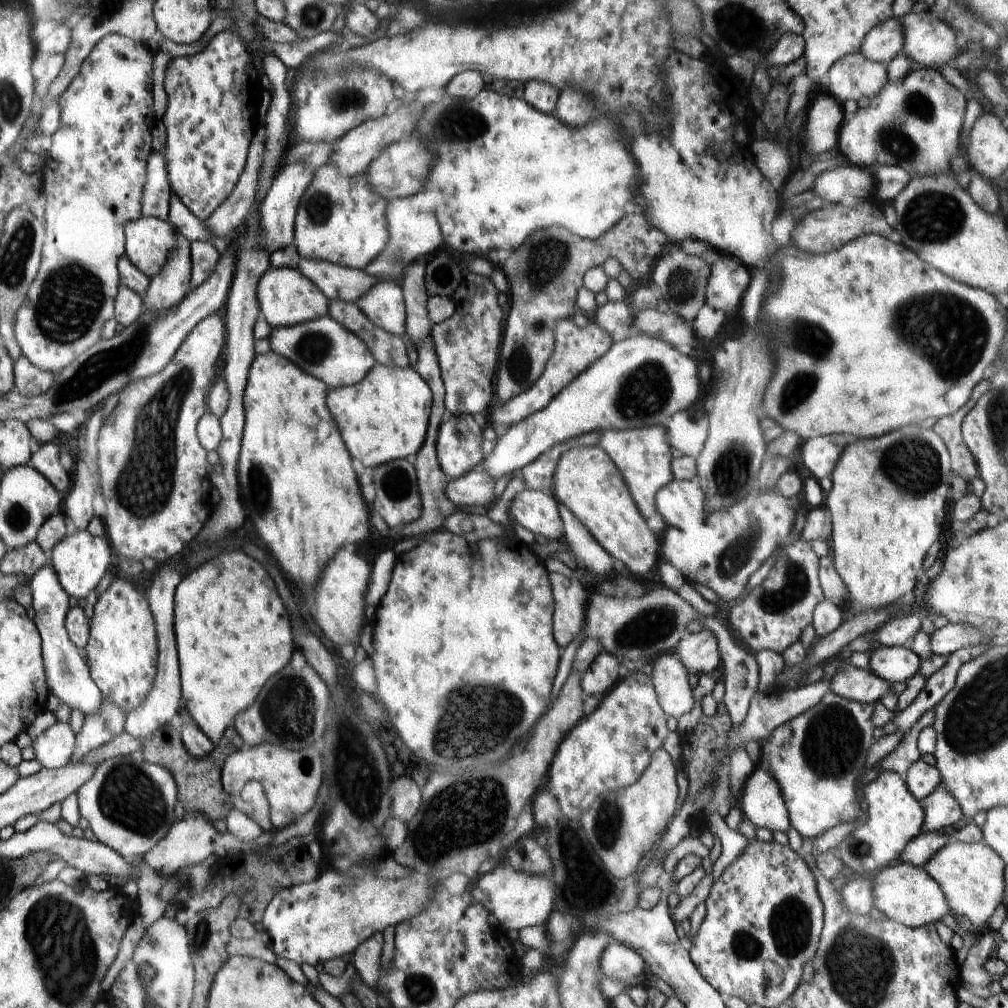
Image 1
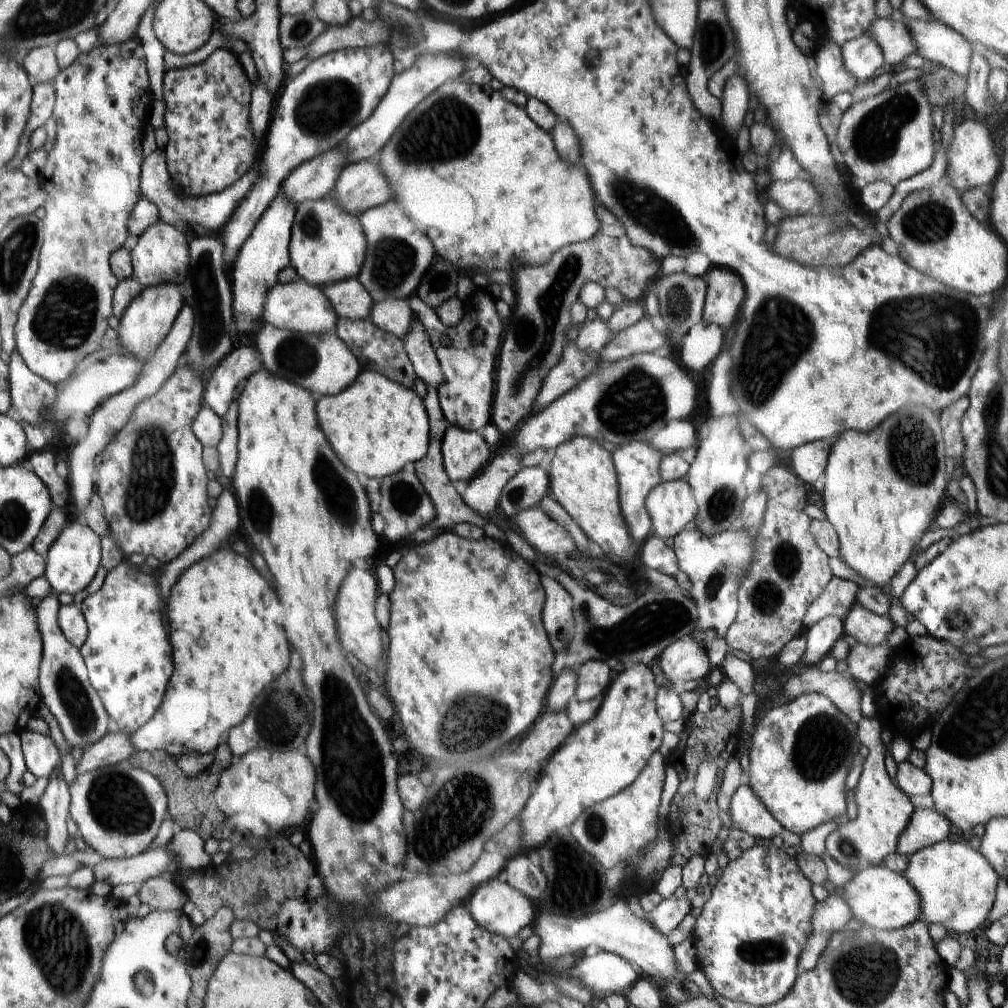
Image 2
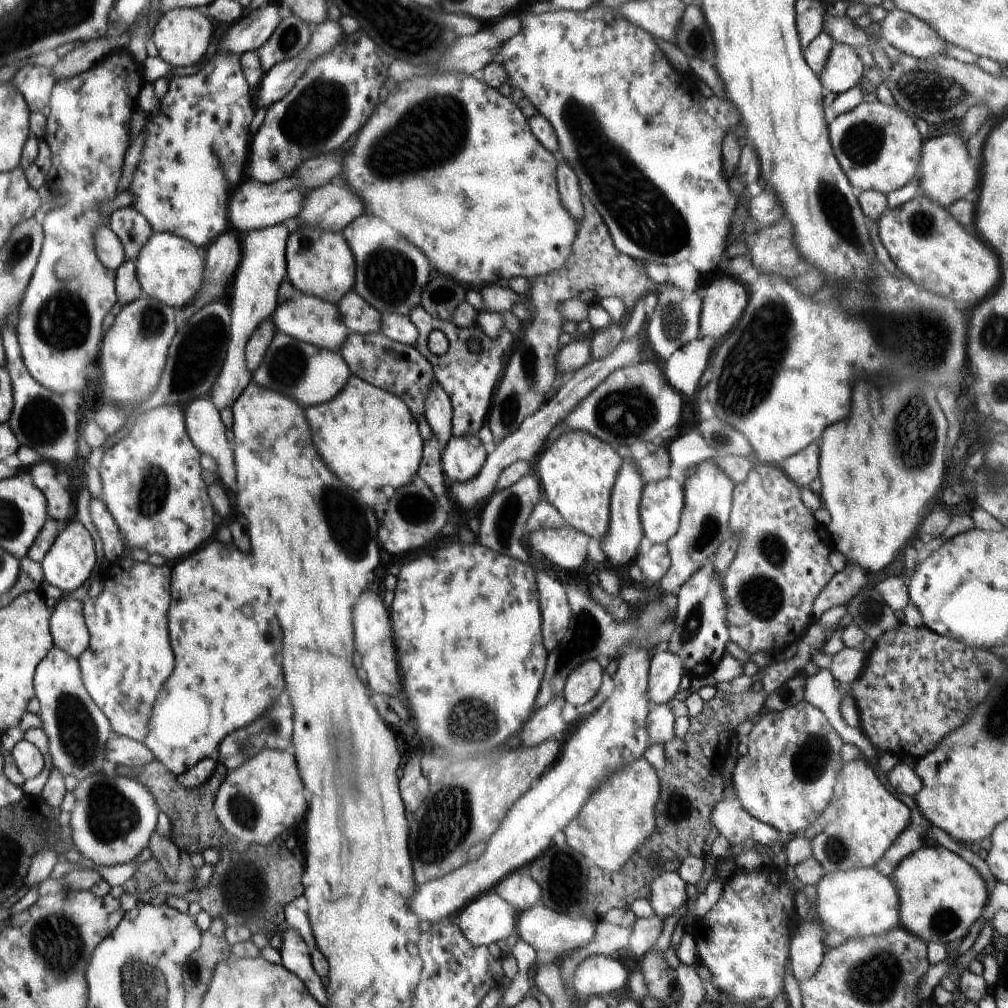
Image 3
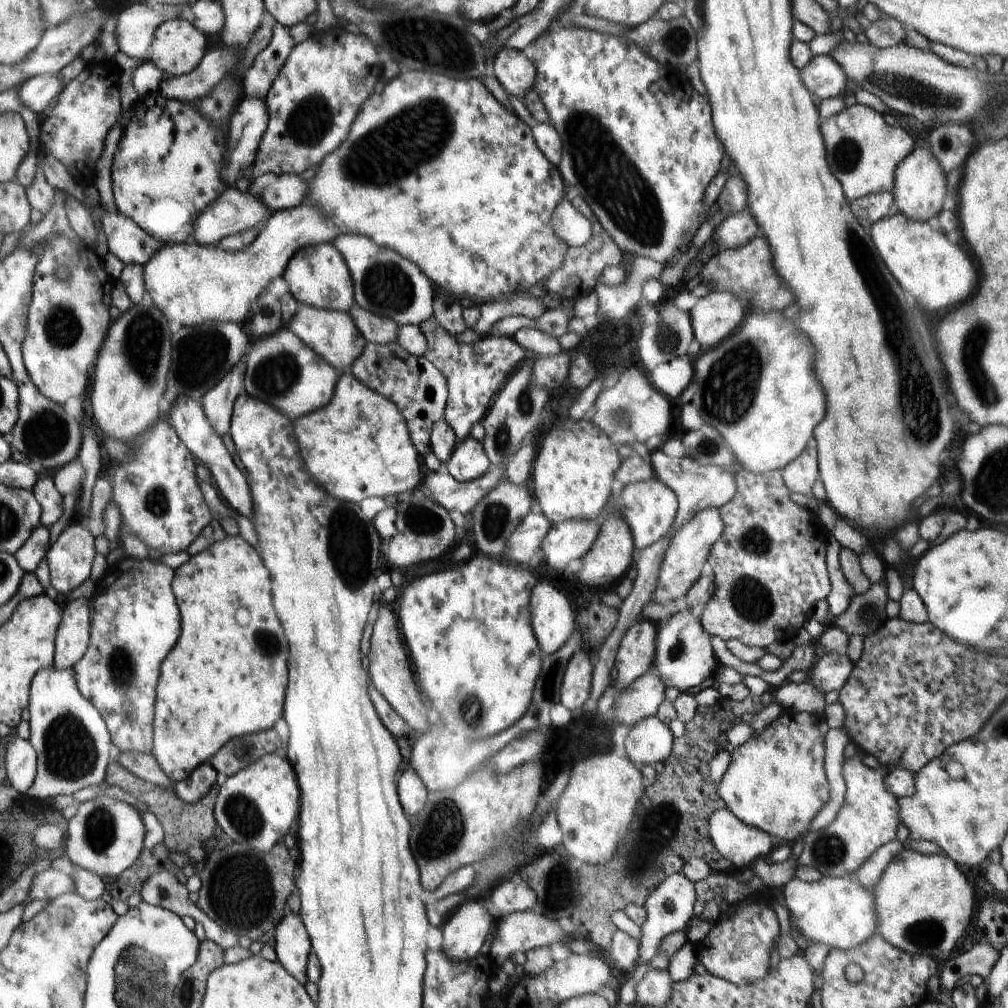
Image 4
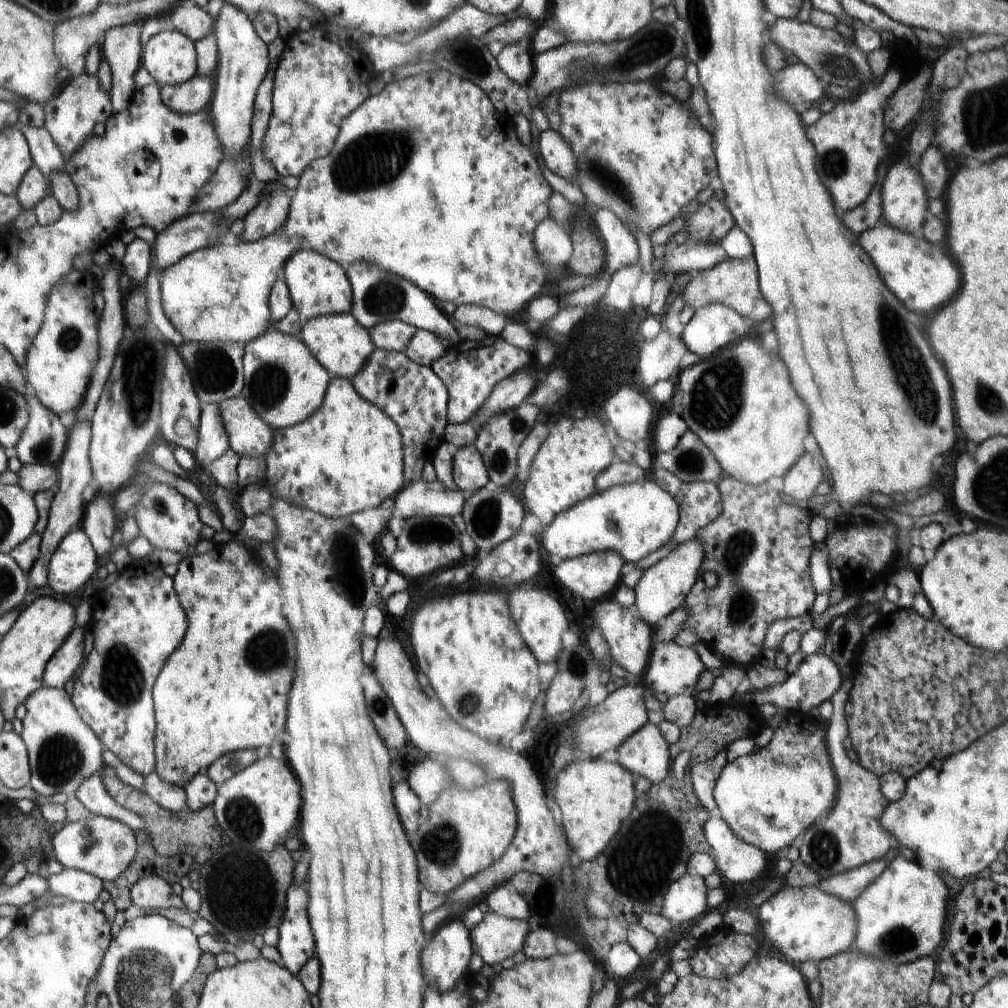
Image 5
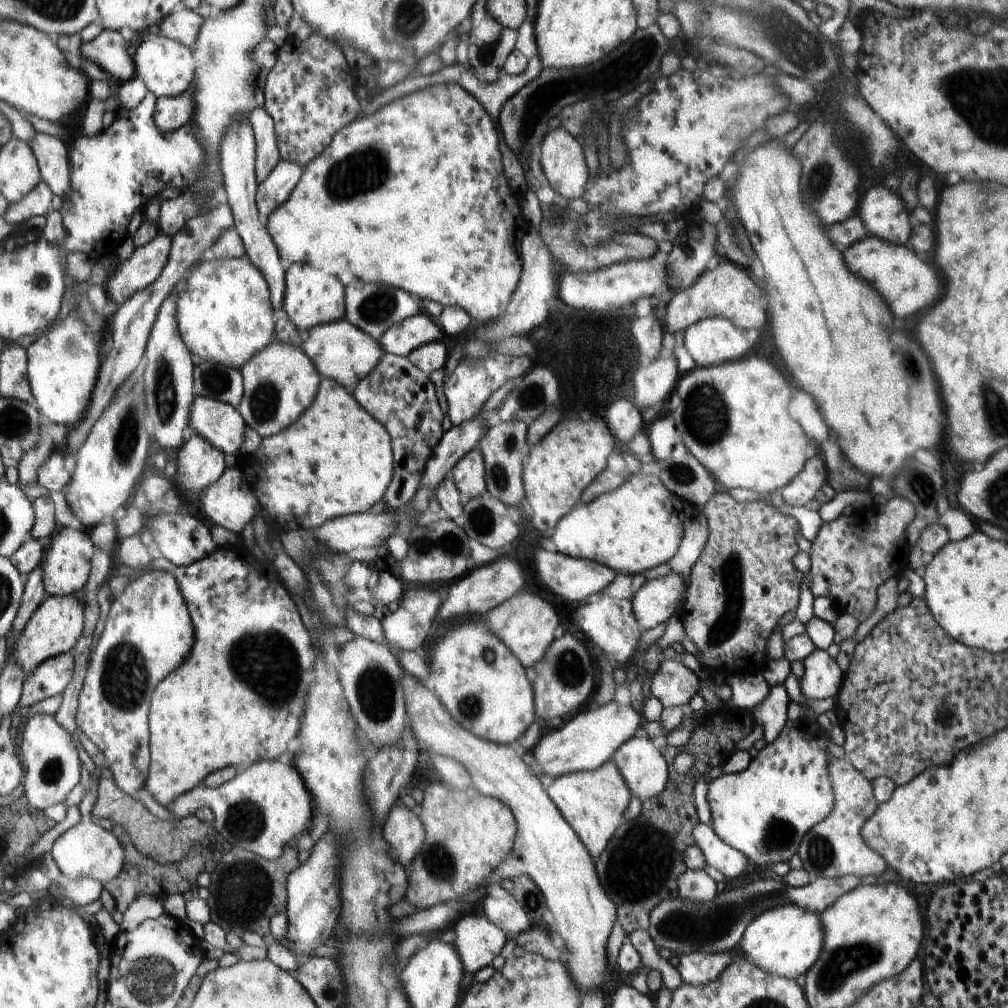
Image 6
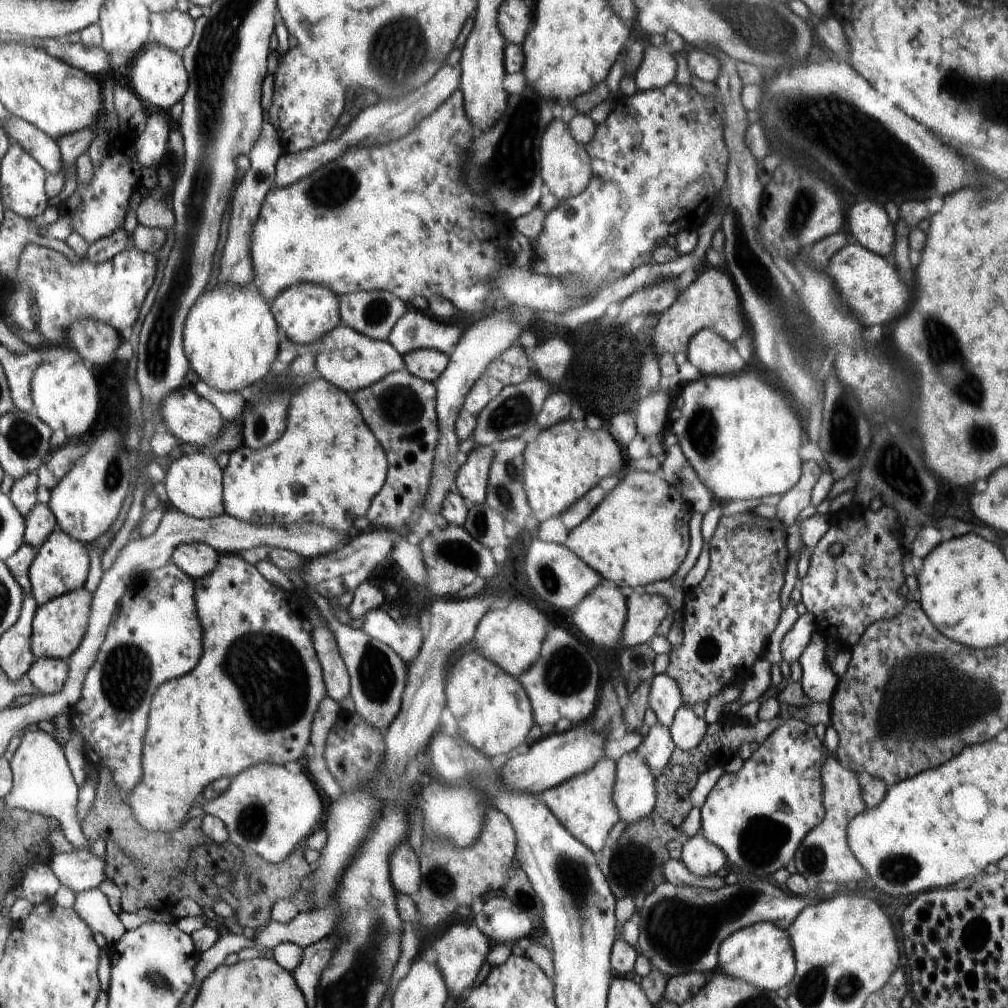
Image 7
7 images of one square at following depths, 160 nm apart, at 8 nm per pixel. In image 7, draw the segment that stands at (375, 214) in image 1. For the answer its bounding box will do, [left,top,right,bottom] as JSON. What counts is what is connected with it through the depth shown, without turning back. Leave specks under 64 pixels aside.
[271,284,342,346]

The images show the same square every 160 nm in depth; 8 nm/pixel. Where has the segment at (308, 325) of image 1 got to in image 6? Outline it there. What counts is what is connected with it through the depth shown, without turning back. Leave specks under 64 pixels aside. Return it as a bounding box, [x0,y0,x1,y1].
[237,337,322,438]

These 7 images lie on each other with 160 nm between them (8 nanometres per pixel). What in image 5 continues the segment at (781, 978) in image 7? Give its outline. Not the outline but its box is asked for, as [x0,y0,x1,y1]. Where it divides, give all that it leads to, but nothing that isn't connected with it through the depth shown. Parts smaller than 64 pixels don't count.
[758,884,855,968]

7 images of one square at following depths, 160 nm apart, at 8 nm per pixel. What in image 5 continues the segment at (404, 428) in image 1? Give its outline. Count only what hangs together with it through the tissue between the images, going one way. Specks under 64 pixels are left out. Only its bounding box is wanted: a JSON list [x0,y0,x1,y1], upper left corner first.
[263,377,406,519]

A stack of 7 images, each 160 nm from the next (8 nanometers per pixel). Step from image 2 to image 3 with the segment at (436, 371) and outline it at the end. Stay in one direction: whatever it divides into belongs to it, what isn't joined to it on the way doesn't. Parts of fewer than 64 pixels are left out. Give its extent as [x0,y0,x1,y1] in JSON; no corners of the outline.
[423,380,453,448]

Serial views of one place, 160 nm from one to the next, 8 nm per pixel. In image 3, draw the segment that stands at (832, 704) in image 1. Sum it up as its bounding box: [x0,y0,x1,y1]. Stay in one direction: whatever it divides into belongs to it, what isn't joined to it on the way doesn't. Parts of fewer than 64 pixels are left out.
[731,700,844,839]

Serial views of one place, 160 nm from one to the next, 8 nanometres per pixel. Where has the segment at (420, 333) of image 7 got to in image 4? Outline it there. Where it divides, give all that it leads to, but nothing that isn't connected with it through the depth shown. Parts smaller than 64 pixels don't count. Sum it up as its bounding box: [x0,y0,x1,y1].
[348,305,400,345]

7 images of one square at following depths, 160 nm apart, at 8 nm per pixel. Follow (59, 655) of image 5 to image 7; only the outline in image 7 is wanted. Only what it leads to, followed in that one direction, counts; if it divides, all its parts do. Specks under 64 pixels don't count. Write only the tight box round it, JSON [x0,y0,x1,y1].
[26,656,69,695]

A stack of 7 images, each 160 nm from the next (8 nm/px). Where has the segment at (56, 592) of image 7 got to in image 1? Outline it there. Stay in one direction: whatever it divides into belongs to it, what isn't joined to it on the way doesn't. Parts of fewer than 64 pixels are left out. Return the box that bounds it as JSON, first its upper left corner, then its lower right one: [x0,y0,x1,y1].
[52,530,110,599]

